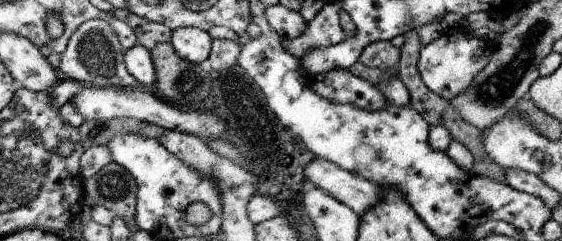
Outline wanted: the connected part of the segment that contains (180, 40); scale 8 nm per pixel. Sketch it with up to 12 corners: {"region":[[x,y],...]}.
{"region":[[176,29],[169,42],[180,58],[206,65],[212,39],[206,30]]}

